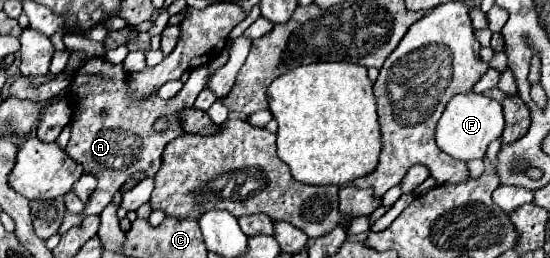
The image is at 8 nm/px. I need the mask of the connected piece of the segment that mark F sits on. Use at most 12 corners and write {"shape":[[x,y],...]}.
{"shape":[[457,94],[437,122],[437,146],[483,158],[505,128],[503,106]]}

